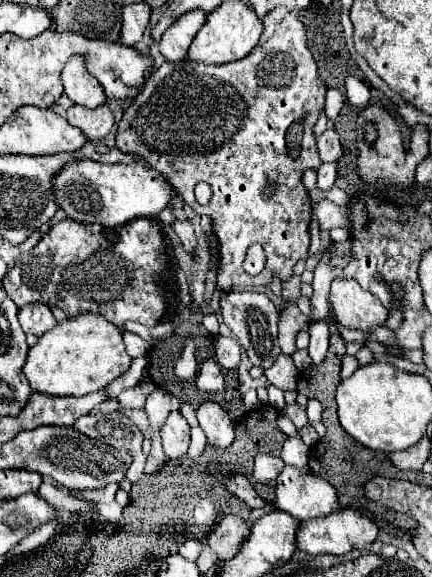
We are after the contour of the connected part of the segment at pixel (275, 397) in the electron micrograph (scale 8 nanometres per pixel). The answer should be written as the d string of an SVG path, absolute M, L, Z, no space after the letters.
M265 385L267 387L267 395L269 395L269 405L275 405L279 411L285 407L285 399L283 399L283 391L277 389L275 385Z

